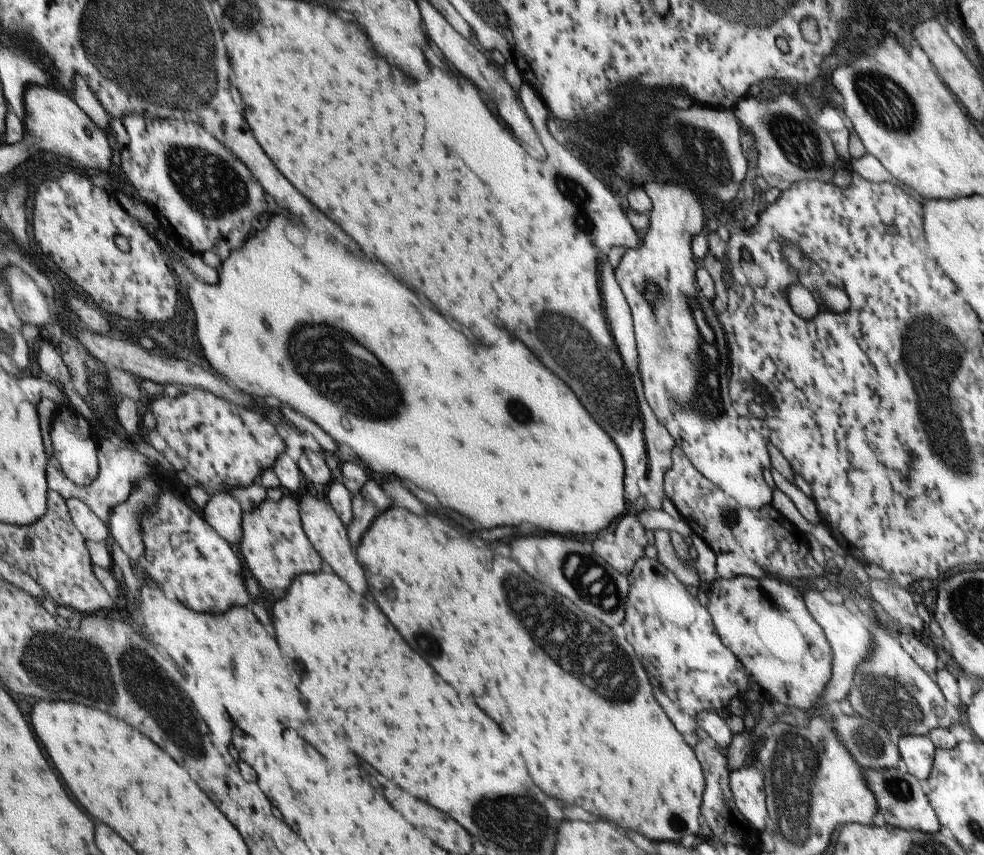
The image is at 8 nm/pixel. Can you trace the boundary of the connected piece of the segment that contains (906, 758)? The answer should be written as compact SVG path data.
M908 735L898 740L901 760L907 771L924 782L932 770L937 748L929 735Z

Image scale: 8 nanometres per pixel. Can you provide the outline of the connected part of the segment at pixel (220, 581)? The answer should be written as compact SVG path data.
M163 492L159 500L159 510L154 513L147 513L143 517L143 528L145 529L145 543L147 544L147 553L143 559L146 572L162 588L165 588L171 597L180 599L194 610L214 613L215 615L224 612L224 610L230 610L238 604L246 606L246 604L250 604L250 600L254 599L246 588L245 577L248 569L242 564L237 550L234 550L231 542L207 521L205 514L190 508L180 498Z

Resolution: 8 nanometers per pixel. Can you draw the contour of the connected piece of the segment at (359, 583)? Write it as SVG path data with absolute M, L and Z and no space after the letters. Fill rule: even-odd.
M311 493L304 495L300 499L300 502L304 528L310 540L322 555L322 560L324 560L322 571L333 573L334 570L336 570L336 574L340 574L340 576L354 588L354 592L364 594L364 592L368 590L366 574L364 574L362 566L358 564L357 554L354 551L354 545L349 533L349 527L342 520L342 517L338 514L334 505L330 500L316 498L316 496L312 496Z

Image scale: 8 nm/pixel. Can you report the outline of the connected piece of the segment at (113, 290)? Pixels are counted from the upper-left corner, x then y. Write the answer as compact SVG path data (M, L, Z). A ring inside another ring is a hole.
M64 174L56 182L46 182L40 188L38 204L36 204L36 222L34 228L38 232L40 244L54 258L54 262L74 280L78 282L84 292L98 302L106 312L132 318L132 320L146 320L150 324L162 324L170 320L180 302L180 280L178 274L170 268L168 258L164 254L164 247L156 240L152 230L144 224L134 220L128 209L120 202L116 192L108 192L96 186L90 178L82 174ZM118 238L128 238L132 242L132 250L122 250Z

